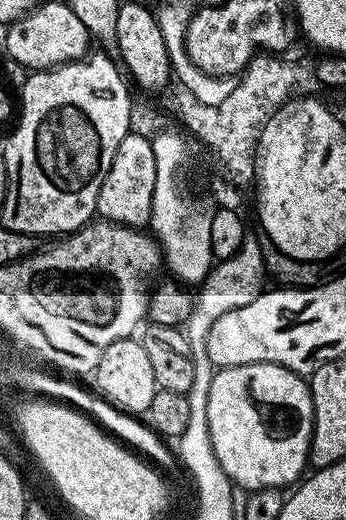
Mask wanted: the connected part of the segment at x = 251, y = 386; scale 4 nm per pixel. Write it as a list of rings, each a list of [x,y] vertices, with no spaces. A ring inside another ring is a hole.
[[[254,362],[248,366],[225,366],[216,369],[215,379],[209,388],[207,415],[209,416],[209,436],[213,444],[213,452],[217,452],[217,464],[221,464],[225,476],[230,478],[240,491],[242,491],[241,489],[243,492],[250,492],[268,488],[291,488],[304,477],[303,469],[308,469],[311,457],[311,433],[313,432],[313,400],[310,385],[305,381],[304,375],[294,374],[292,370],[286,370],[283,366],[272,362]]]

